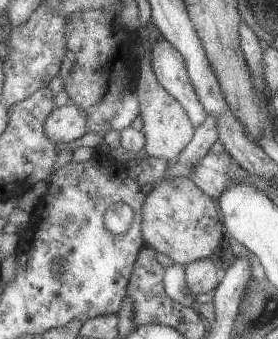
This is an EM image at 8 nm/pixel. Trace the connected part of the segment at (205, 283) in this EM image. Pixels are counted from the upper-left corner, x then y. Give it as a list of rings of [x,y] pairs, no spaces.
[[[214,258],[199,259],[183,268],[186,285],[194,295],[214,291],[221,279],[222,269]]]

